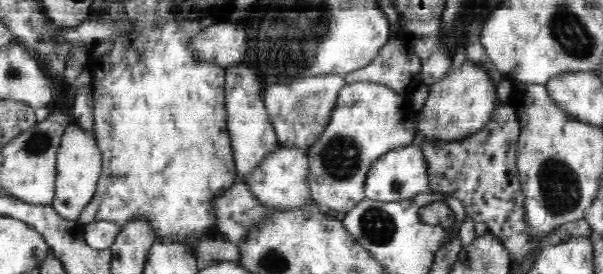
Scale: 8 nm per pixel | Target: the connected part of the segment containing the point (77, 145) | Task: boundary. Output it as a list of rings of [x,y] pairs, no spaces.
[[[69,125],[63,134],[59,151],[57,152],[56,159],[56,188],[54,194],[54,202],[50,204],[63,218],[67,220],[75,220],[79,221],[79,216],[81,216],[81,212],[83,212],[83,208],[91,202],[91,200],[95,197],[99,177],[102,173],[102,157],[101,151],[99,151],[99,146],[97,142],[94,140],[94,136],[90,134],[87,130],[83,130],[79,128],[79,126]]]

